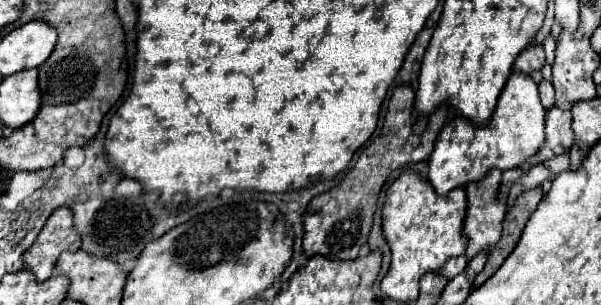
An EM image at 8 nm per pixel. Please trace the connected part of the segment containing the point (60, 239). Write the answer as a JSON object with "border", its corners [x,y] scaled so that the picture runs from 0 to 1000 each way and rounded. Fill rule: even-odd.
{"border":[[[110,679],[93,685],[80,725],[73,731],[63,784],[53,797],[53,810],[37,836],[40,882],[57,895],[63,921],[73,921],[87,908],[90,862],[103,823],[130,823],[133,784],[123,757],[120,731],[120,692]]]}

